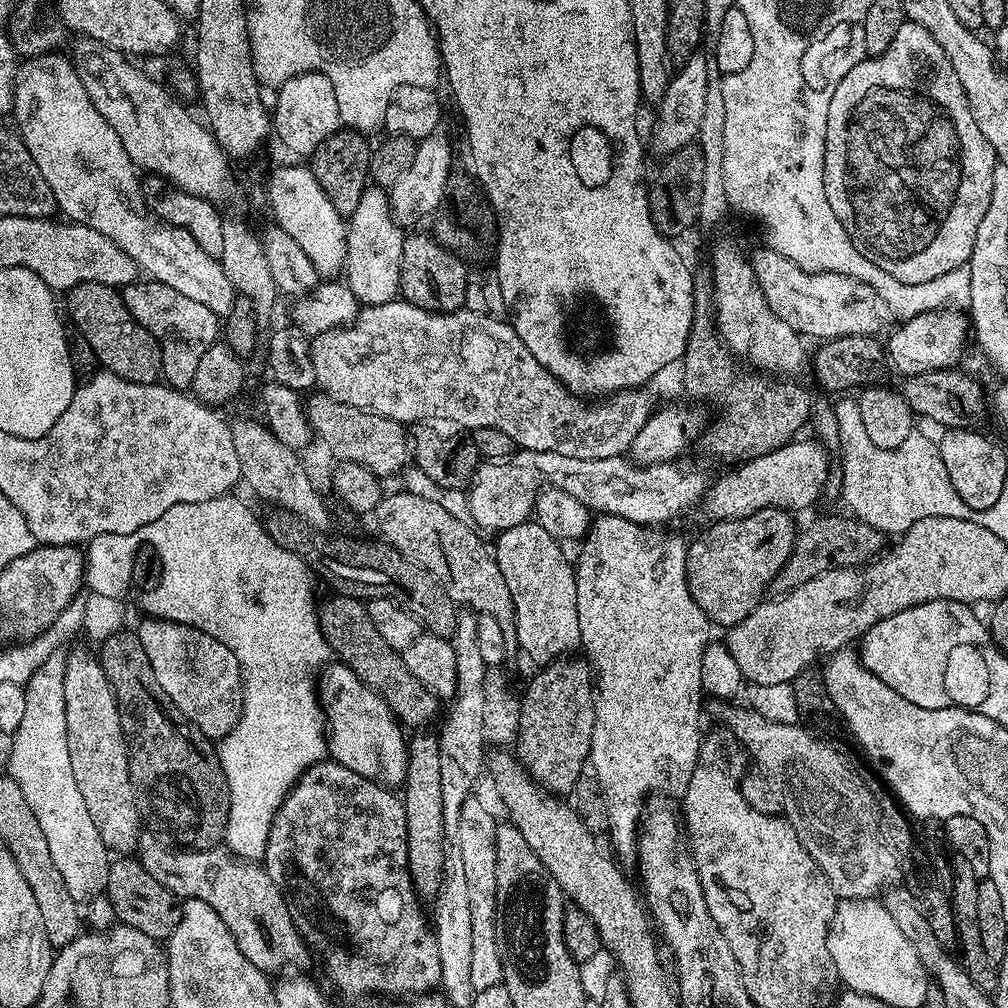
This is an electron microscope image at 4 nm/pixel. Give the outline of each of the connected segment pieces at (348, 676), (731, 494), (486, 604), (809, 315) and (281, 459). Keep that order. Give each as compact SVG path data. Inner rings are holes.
M329 662L324 665L318 676L318 695L320 707L324 709L331 759L335 760L337 764L362 774L367 780L379 781L384 786L403 785L408 765L408 740L406 735L404 736L405 729L390 710L387 702L373 688L362 683L354 674L354 670L350 670L345 664L339 662Z
M793 439L778 450L745 459L737 472L732 472L720 485L713 487L703 501L702 509L709 521L741 520L758 510L808 508L820 496L828 480L828 456L825 445L812 440Z
M405 490L392 493L389 491L384 494L377 504L374 519L376 519L377 526L380 527L379 535L390 547L396 548L406 558L410 558L410 562L430 570L430 574L434 574L434 578L438 578L442 590L446 590L446 594L452 599L453 604L467 606L477 613L494 618L494 622L498 622L498 626L502 626L508 653L512 654L517 651L516 611L514 610L514 598L510 594L510 586L506 586L506 578L502 578L502 570L498 566L495 555L490 551L489 545L488 548L484 545L483 538L485 539L485 537L479 531L474 530L471 523L454 518L449 511L442 510L437 503L420 498Z
M762 246L762 249L751 253L750 263L755 272L755 278L764 292L771 312L778 315L782 322L787 322L790 328L805 338L818 338L825 341L842 336L877 335L891 320L892 315L881 295L868 283L850 278L849 275L834 274L833 272L808 272L802 270L794 262L790 262L782 254L772 248Z
M240 420L232 424L234 451L238 453L243 483L248 483L248 488L254 495L277 504L280 507L277 509L303 520L305 524L311 524L317 530L323 529L323 524L328 520L328 512L324 509L324 500L316 493L307 470L300 465L300 460L296 457L299 455L278 442L267 424L256 420Z

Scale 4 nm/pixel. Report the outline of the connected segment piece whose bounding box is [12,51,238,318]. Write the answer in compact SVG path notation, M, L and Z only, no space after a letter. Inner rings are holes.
M54 51L27 57L16 69L16 85L12 88L15 127L26 150L30 150L30 158L34 158L34 166L42 170L42 178L46 178L46 186L50 186L54 194L57 209L61 213L65 212L68 215L65 217L71 223L85 224L90 226L90 230L98 230L98 234L106 234L106 238L110 238L118 250L130 254L137 269L145 277L179 290L181 294L186 294L186 298L202 302L202 306L210 306L210 310L214 310L218 317L228 316L238 293L234 286L230 286L230 278L226 278L226 270L222 270L219 259L206 254L206 250L194 242L189 232L165 224L149 210L140 193L142 180L138 169L132 163L130 154L126 154L122 138L118 138L110 122L98 114L85 77L77 72L76 65L67 55L60 55L64 54Z

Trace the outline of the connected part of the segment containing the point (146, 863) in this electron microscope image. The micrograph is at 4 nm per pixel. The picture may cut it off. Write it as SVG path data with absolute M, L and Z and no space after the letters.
M145 831L135 850L140 865L153 878L158 878L158 882L162 882L162 886L166 886L166 890L170 890L175 896L184 900L201 900L211 906L214 914L218 914L218 918L222 918L222 922L226 922L230 934L234 934L234 942L238 946L238 950L246 958L250 958L250 962L254 966L258 966L258 970L262 970L265 974L273 974L272 972L279 973L284 970L279 970L279 968L284 968L287 964L307 962L308 956L310 957L310 949L304 939L300 937L300 931L294 926L278 886L274 886L270 874L263 866L250 860L242 860L239 856L233 856L231 852L220 846L206 850L193 850L192 848L181 848L175 843L165 840L160 836L155 836L152 832Z

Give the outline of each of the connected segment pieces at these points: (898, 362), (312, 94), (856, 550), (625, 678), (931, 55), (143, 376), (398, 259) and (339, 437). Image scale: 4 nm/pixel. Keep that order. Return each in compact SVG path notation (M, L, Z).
M952 306L935 308L933 312L912 316L899 326L901 328L889 338L888 344L886 340L886 360L903 377L932 372L936 368L956 368L964 356L964 347L968 340L970 344L969 317Z
M303 72L279 85L276 96L276 108L271 109L274 136L277 136L290 151L293 157L308 158L330 134L339 132L342 125L338 114L338 101L334 95L334 86L330 86L330 78L321 72Z
M851 514L843 515L820 516L809 528L799 529L796 545L786 566L782 566L782 570L772 579L770 592L773 597L793 592L798 586L802 586L802 582L810 582L810 578L818 578L818 574L826 574L826 570L862 568L885 551L885 533Z
M600 514L600 515L597 515L597 516L596 516L596 517L595 517L595 519L593 519L593 521L592 521L592 523L591 523L591 525L590 525L590 527L589 527L589 529L588 529L588 534L587 534L587 536L585 536L585 537L584 537L584 539L583 539L583 541L582 541L582 543L581 543L581 544L580 544L580 545L579 545L579 548L580 548L580 547L581 547L581 548L580 548L580 557L578 557L578 558L577 558L577 557L575 557L575 560L574 560L574 571L575 571L575 573L576 573L576 601L577 601L577 602L578 602L578 630L579 630L579 631L580 631L580 644L581 644L581 645L582 645L582 649L583 649L583 648L584 648L584 652L585 652L585 653L584 653L584 652L583 652L583 655L584 655L584 656L585 656L585 657L587 657L587 659L588 659L588 660L589 660L589 661L590 661L590 663L591 663L591 666L592 666L592 670L593 670L593 673L594 673L594 683L595 683L595 685L596 685L596 721L595 721L595 722L594 722L594 734L593 734L593 735L592 735L592 754L591 754L591 757L590 757L590 768L593 768L593 770L594 770L594 771L596 771L596 772L593 772L593 773L594 773L594 778L595 778L595 779L596 779L596 780L597 780L597 781L598 781L598 783L600 783L600 793L601 793L601 794L602 794L602 795L603 795L603 796L604 796L604 801L605 801L605 802L606 802L606 810L607 810L607 811L608 811L608 832L609 832L609 833L610 833L610 837L611 837L611 836L612 836L612 840L613 840L613 842L614 842L614 843L616 843L616 852L617 852L617 853L616 853L616 852L615 852L615 855L616 855L616 856L617 856L617 857L619 857L619 859L620 859L620 860L621 860L621 861L624 861L624 860L628 860L628 859L630 859L630 858L631 858L631 856L632 856L632 859L633 859L633 857L635 857L635 856L636 856L636 855L637 855L637 852L638 852L638 821L639 821L639 820L640 820L640 819L641 819L641 816L642 816L642 813L643 813L643 812L644 812L644 811L645 811L645 808L646 808L646 803L645 803L645 804L644 804L644 799L646 799L646 798L647 798L647 796L648 796L648 795L650 795L650 794L651 794L651 792L673 792L673 794L674 794L674 795L676 795L676 798L680 798L680 797L683 797L683 795L684 795L684 791L685 791L685 790L687 790L687 789L688 789L688 783L689 783L689 782L690 782L690 774L694 774L694 766L695 766L695 765L696 765L696 763L697 763L697 762L698 762L698 754L699 754L699 753L700 753L700 742L701 742L701 739L702 739L702 731L701 731L701 732L700 732L700 696L701 696L701 697L702 697L702 686L703 686L703 682L702 682L702 673L701 673L701 667L702 667L702 656L703 656L703 652L704 652L704 651L706 651L706 649L707 649L707 648L708 648L708 646L709 646L709 643L710 643L710 637L708 637L708 628L709 628L709 629L710 629L710 621L709 621L709 619L708 619L708 616L707 616L707 614L706 614L706 613L704 613L704 611L703 611L703 610L702 610L702 606L698 606L698 602L694 602L694 594L690 594L690 590L689 590L689 589L688 589L688 575L687 575L687 574L686 574L686 554L687 554L687 553L688 553L688 544L687 544L687 543L686 543L686 540L683 540L683 538L682 538L682 537L680 537L680 536L675 536L675 534L674 534L674 533L672 533L672 532L658 532L658 531L662 531L662 530L657 530L657 529L656 529L656 528L655 528L655 527L652 527L652 526L645 526L645 525L643 525L643 524L635 524L635 523L634 523L634 522L630 522L630 521L629 521L629 520L627 520L627 519L626 519L626 518L618 518L618 517L617 517L617 516L606 516L606 515L603 515L603 514Z
M906 22L898 29L894 42L886 46L880 56L865 58L838 82L838 90L834 90L834 98L830 98L830 114L826 118L826 150L824 151L824 181L826 182L826 198L830 198L830 207L838 214L838 222L846 226L854 246L878 270L886 270L898 282L917 284L930 282L930 278L942 278L949 270L963 268L967 265L970 254L974 250L974 238L978 238L978 226L982 217L990 207L990 190L994 187L994 166L996 155L986 142L982 130L978 130L978 122L974 122L974 114L970 114L970 102L966 102L966 90L962 90L962 82L958 82L958 74L954 74L954 66L950 66L950 58L946 58L946 50L934 42L934 34L926 30L926 26Z
M82 282L78 286L74 286L73 288L68 289L66 293L66 299L68 299L68 312L66 308L67 319L70 321L70 324L70 319L72 319L73 326L80 328L81 334L84 335L85 342L88 343L89 350L92 351L94 355L96 355L96 360L98 363L100 363L99 367L103 369L103 371L113 372L113 374L118 378L126 378L126 382L138 382L139 384L155 384L161 379L162 354L160 353L158 342L152 337L150 330L146 330L143 326L141 326L140 323L137 322L137 320L135 320L130 314L130 310L126 310L123 295L121 295L121 293L117 291L117 289L106 286L105 284L99 284L98 282Z
M379 186L365 188L358 210L347 217L348 253L344 259L343 275L346 277L348 289L355 294L361 305L385 304L400 296L400 267L402 266L402 246L405 233L399 224L392 219L392 203L388 200L388 192Z
M312 394L316 396L307 397L306 411L308 414L308 424L311 426L315 439L321 440L334 455L337 461L346 463L357 463L364 466L378 476L386 478L386 476L394 477L403 472L410 464L410 436L405 425L399 424L396 420L391 420L385 416L380 416L367 408L355 408L354 406L346 406L337 400L331 400L330 397L323 394Z

